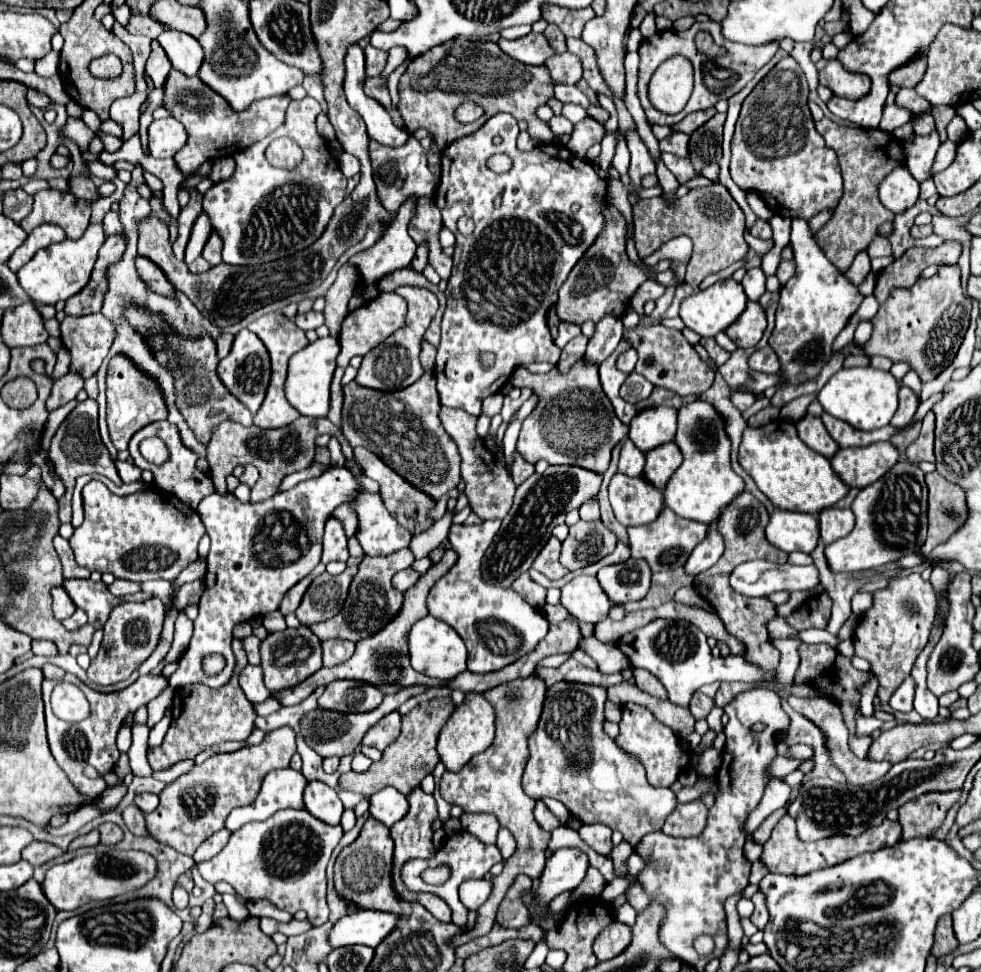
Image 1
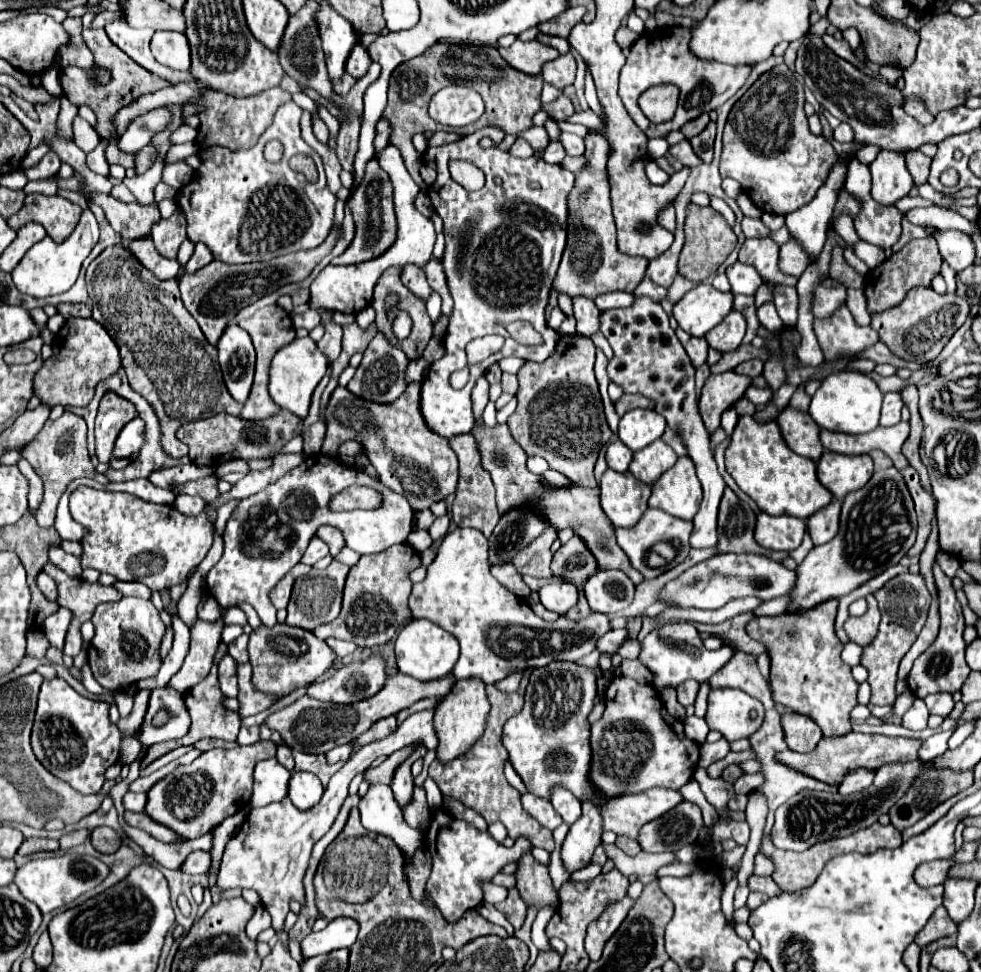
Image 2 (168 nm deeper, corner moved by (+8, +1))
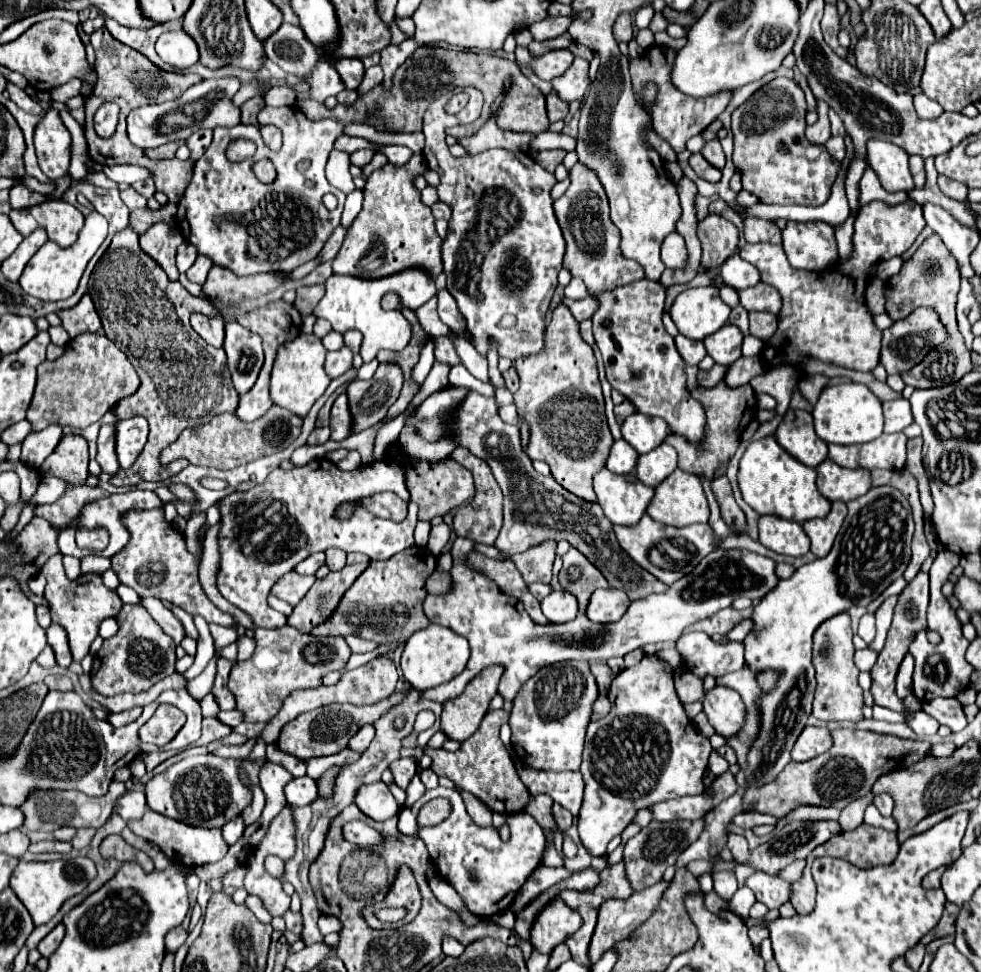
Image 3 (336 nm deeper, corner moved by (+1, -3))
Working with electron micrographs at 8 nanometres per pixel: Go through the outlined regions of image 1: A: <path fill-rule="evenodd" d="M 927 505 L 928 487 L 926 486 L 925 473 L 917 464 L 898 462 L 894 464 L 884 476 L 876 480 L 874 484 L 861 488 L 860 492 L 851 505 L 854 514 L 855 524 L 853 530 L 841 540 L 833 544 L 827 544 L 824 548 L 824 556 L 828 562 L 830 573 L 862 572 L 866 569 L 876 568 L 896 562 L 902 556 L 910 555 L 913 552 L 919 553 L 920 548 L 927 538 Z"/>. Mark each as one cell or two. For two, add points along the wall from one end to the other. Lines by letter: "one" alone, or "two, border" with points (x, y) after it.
A: one

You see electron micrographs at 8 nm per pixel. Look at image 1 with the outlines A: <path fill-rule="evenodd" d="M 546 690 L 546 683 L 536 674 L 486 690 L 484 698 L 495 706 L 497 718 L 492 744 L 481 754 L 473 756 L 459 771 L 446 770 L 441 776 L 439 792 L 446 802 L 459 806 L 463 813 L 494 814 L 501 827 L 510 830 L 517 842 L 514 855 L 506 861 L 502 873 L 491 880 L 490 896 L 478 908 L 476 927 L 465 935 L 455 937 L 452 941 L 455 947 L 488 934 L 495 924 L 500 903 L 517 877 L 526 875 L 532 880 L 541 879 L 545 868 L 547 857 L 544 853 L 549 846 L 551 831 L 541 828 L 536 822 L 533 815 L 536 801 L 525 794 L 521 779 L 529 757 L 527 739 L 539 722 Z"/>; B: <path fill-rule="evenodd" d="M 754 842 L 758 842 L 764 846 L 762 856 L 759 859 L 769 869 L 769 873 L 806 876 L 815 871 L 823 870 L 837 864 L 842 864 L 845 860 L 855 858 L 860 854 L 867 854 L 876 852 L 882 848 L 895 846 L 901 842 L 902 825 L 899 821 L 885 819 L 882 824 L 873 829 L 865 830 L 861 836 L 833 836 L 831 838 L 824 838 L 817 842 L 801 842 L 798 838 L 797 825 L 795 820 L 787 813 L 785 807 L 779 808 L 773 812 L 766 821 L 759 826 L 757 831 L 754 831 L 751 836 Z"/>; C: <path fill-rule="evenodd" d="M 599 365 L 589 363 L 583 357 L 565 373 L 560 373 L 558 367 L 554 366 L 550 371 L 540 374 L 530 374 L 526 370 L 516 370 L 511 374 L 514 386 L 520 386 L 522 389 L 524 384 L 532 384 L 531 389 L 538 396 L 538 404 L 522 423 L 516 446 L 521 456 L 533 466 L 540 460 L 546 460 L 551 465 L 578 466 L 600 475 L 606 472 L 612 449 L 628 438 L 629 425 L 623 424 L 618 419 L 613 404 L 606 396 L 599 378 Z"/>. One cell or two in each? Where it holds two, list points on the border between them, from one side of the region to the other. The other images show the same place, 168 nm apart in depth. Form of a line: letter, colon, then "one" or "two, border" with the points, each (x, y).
A: one
B: two, border (786, 812), (771, 831), (769, 838), (762, 844)
C: one

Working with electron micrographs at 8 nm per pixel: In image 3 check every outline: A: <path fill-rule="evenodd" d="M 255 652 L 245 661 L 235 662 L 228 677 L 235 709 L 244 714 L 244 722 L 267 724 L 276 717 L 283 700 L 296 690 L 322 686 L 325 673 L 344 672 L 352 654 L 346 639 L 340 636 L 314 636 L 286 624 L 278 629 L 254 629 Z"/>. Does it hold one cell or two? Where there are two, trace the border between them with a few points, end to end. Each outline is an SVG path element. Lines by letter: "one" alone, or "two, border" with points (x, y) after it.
A: one

